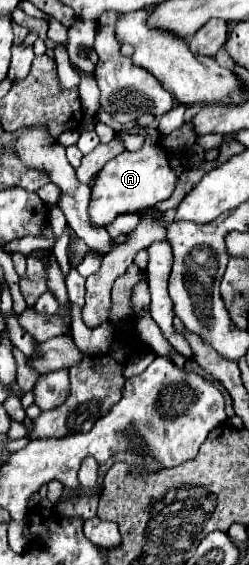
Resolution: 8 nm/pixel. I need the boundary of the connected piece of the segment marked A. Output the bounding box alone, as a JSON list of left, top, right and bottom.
[88,130,178,228]

